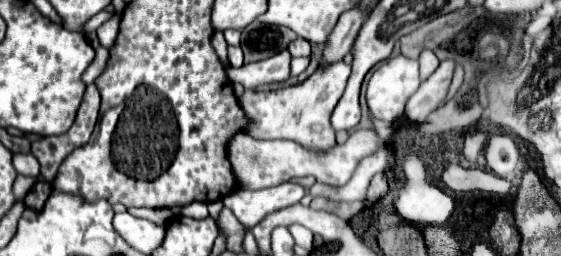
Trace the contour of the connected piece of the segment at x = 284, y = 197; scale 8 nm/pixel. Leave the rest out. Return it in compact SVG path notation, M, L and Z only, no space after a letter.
M282 182L272 188L262 190L248 190L240 188L228 194L222 202L226 208L234 212L234 216L246 226L254 228L260 220L264 220L270 212L288 208L300 202L304 196L304 188L294 182Z

